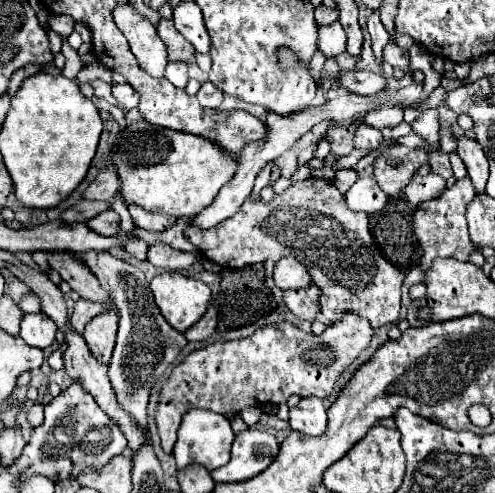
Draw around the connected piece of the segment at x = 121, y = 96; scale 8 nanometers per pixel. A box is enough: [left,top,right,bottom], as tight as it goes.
[112,84,138,108]

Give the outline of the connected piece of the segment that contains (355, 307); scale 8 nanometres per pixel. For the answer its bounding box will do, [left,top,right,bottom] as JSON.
[188,178,404,328]

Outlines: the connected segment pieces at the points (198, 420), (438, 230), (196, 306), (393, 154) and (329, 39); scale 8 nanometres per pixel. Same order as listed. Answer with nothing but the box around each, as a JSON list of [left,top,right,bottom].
[[174,410,234,472],[414,178,476,270],[150,272,212,332],[374,144,428,196],[318,21,346,58]]

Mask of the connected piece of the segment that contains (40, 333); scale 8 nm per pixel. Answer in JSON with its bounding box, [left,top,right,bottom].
[20,314,56,348]

